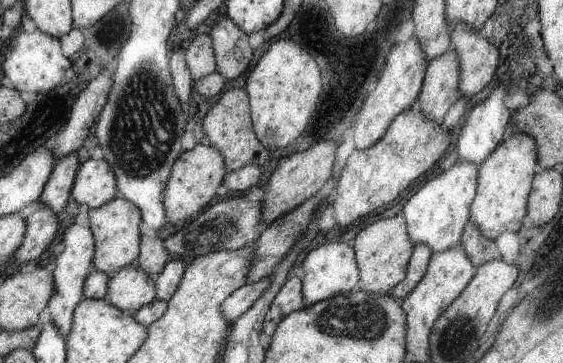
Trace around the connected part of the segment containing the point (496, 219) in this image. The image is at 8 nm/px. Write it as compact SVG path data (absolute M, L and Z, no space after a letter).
M526 134L508 135L500 146L482 162L477 177L476 197L470 204L470 221L490 241L495 241L503 232L516 234L528 214L530 183L539 170L536 140Z

